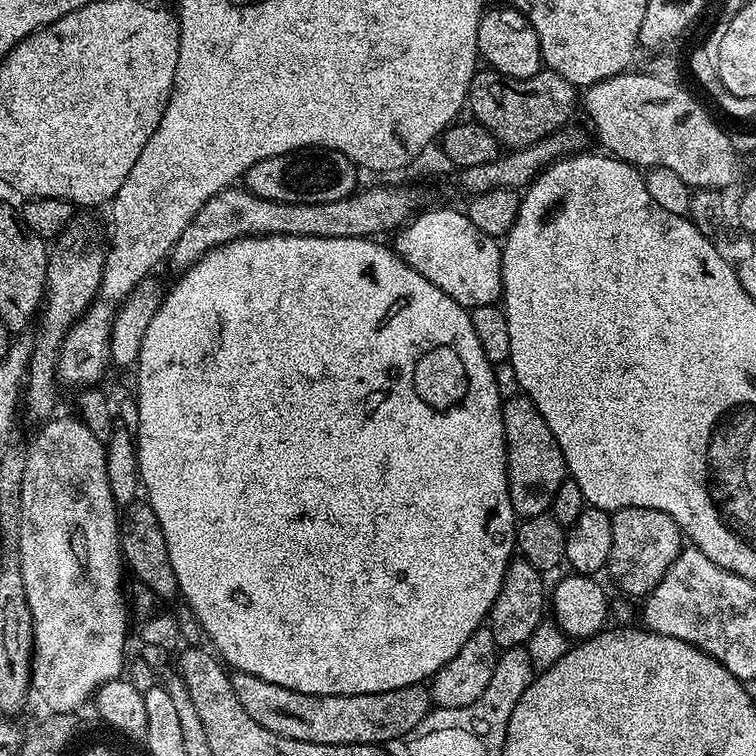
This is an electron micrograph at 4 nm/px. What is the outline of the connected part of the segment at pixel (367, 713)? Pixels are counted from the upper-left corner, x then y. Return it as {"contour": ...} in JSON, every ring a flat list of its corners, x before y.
{"contour":[[233,671,231,673,234,698,238,698,242,710,258,722,258,726,266,726,266,730,274,730,274,734,282,734,282,738,294,738,298,742,314,742,315,744,374,744,388,746,391,740,403,741,432,711,432,693,424,684,402,686,398,690,386,690,378,694,354,694,353,696,311,696,298,690,286,690,286,686,274,686,274,682,266,682,262,678,254,678,254,674]]}

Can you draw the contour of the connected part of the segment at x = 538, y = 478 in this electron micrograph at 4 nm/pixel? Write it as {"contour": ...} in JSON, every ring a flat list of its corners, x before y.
{"contour":[[523,394,505,399,504,441,508,447,508,489,510,502,517,517,543,516,554,502,554,494,558,494,558,486,566,478,564,455,550,430,546,426,546,418,538,414,538,406]]}

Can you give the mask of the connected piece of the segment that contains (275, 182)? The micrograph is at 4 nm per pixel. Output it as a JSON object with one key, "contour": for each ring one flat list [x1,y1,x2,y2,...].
{"contour":[[306,148,274,158,262,158,262,162,250,166,242,180,248,191,258,194,258,198,299,204,338,202,338,198,346,198,357,191,356,172,358,165,346,158,346,154,330,148]]}

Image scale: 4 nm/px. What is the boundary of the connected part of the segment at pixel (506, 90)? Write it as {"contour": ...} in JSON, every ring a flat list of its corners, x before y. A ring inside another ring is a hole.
{"contour":[[480,70,470,82,466,108,469,113,472,111,471,119,490,130,490,134,495,140,500,141,505,149,525,148,538,143,551,132,561,131,571,121,568,119,571,118,572,111,575,108,577,111,578,108,578,89,575,84,566,82,566,78,562,78,558,73,547,70,541,70,538,74,521,80,504,76,500,72]]}

